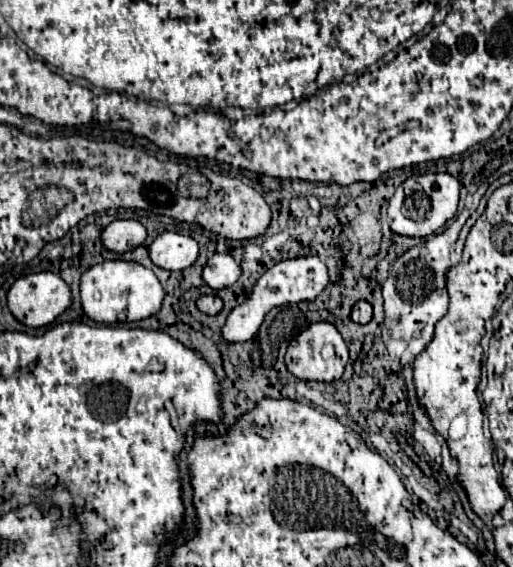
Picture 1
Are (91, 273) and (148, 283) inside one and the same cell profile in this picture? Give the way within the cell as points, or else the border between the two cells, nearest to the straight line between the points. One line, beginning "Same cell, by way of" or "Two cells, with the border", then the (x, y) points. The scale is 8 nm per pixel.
Same cell, by way of (118, 279)

